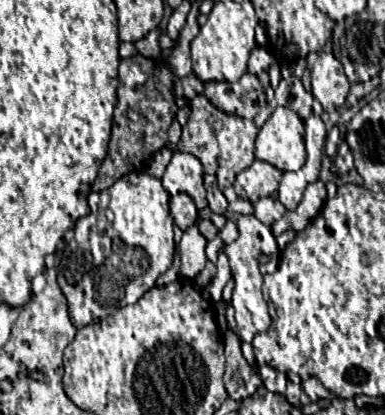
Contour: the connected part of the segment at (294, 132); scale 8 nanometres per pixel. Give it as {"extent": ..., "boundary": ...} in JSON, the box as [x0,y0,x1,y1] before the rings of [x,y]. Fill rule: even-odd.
{"extent":[255,106,305,170],"boundary":[[[277,106],[259,130],[255,158],[269,162],[277,170],[297,170],[305,164],[305,126],[289,108]]]}

